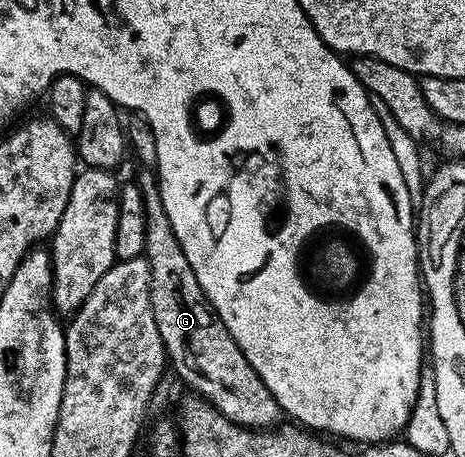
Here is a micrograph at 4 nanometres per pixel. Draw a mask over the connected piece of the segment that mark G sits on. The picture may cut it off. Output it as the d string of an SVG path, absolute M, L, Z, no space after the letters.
M141 171L135 178L135 184L143 195L145 222L147 223L147 243L144 256L151 267L151 311L155 315L155 327L159 327L159 335L165 344L165 355L168 364L190 385L192 392L204 401L214 405L227 419L244 429L271 429L282 420L283 414L279 403L267 391L263 379L247 363L247 355L239 351L239 343L231 339L231 331L218 319L212 305L205 299L205 292L199 287L199 279L195 279L195 271L191 271L191 263L187 263L187 255L183 255L183 247L179 247L179 239L175 239L175 227L171 227L171 219L167 219L167 211L163 207L161 187L156 172Z

